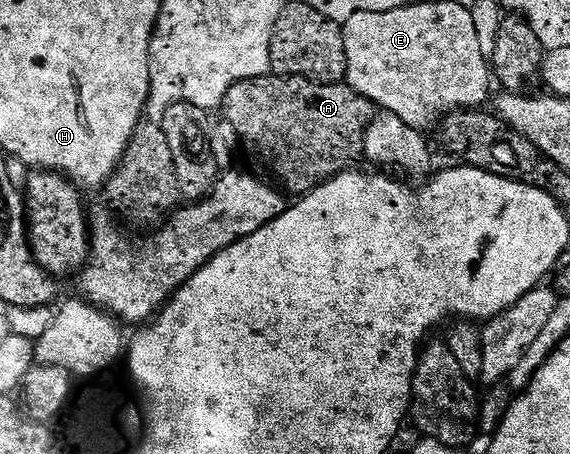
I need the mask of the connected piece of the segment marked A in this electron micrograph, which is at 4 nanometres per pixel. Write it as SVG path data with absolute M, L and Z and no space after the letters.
M271 73L232 85L222 99L220 114L225 123L236 129L243 148L247 147L266 163L274 163L274 175L279 179L277 182L287 192L290 190L297 197L305 197L329 179L342 174L357 155L359 158L363 154L362 139L366 135L366 127L374 120L376 108L345 82L317 83L299 75Z

